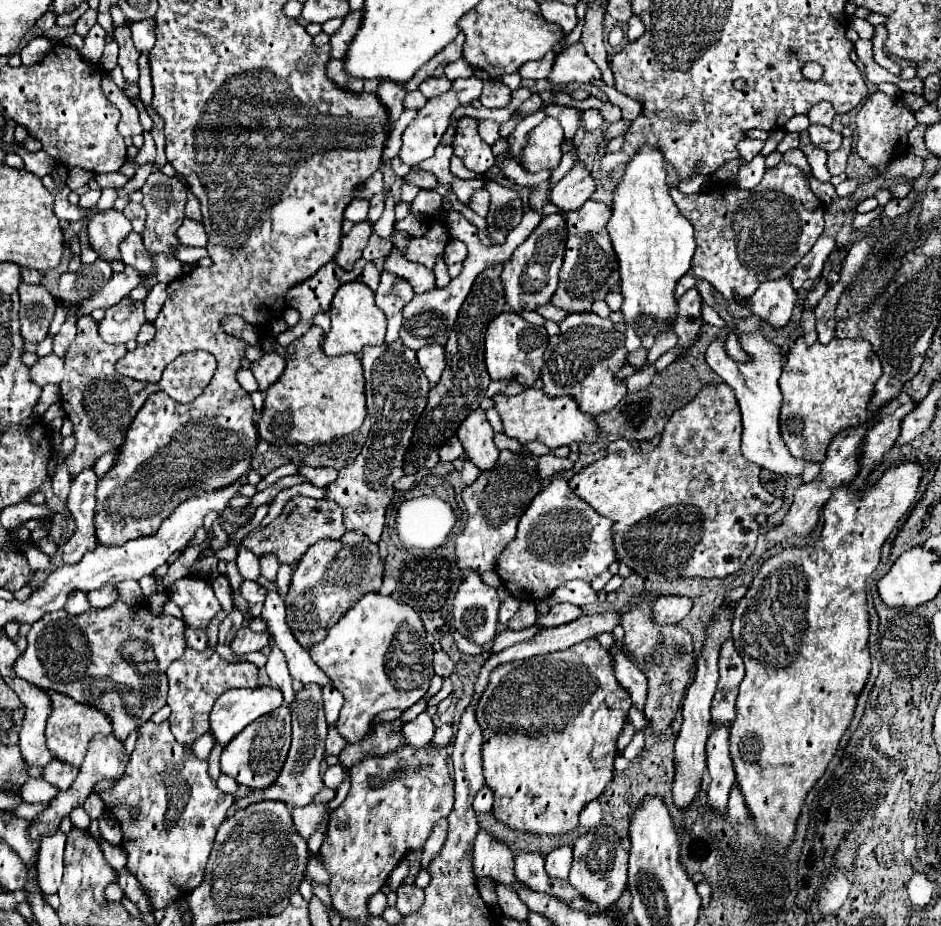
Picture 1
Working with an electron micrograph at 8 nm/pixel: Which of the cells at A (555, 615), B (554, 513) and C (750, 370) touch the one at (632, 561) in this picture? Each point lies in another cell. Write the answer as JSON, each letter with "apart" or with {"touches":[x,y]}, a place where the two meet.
{"A":"apart","B":{"touches":[598,514]},"C":{"touches":[741,427]}}

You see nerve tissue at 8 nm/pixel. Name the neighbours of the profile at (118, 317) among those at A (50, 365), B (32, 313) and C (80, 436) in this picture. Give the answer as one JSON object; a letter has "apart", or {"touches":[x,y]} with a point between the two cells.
{"A":"apart","B":"apart","C":{"touches":[104,340]}}

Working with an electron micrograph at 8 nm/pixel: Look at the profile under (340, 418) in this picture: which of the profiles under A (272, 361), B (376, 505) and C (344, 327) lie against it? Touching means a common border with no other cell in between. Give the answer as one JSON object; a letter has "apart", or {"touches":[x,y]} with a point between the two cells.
{"A":{"touches":[278,377]},"B":{"touches":[364,384]},"C":{"touches":[334,356]}}

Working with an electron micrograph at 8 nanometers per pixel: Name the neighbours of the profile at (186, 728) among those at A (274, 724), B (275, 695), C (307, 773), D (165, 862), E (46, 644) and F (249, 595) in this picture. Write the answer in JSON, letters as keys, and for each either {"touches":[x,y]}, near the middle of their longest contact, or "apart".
{"A":"apart","B":{"touches":[222,695]},"C":"apart","D":{"touches":[175,738]},"E":{"touches":[166,673]},"F":"apart"}

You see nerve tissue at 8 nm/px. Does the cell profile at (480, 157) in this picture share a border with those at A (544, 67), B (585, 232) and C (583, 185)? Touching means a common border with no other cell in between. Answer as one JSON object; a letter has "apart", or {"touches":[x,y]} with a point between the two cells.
{"A":"apart","B":"apart","C":"apart"}

